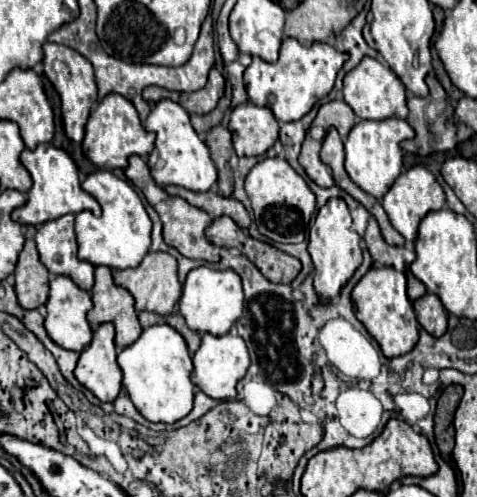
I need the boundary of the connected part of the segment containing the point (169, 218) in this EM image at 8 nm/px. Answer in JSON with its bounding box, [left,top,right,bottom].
[126,155,220,263]

